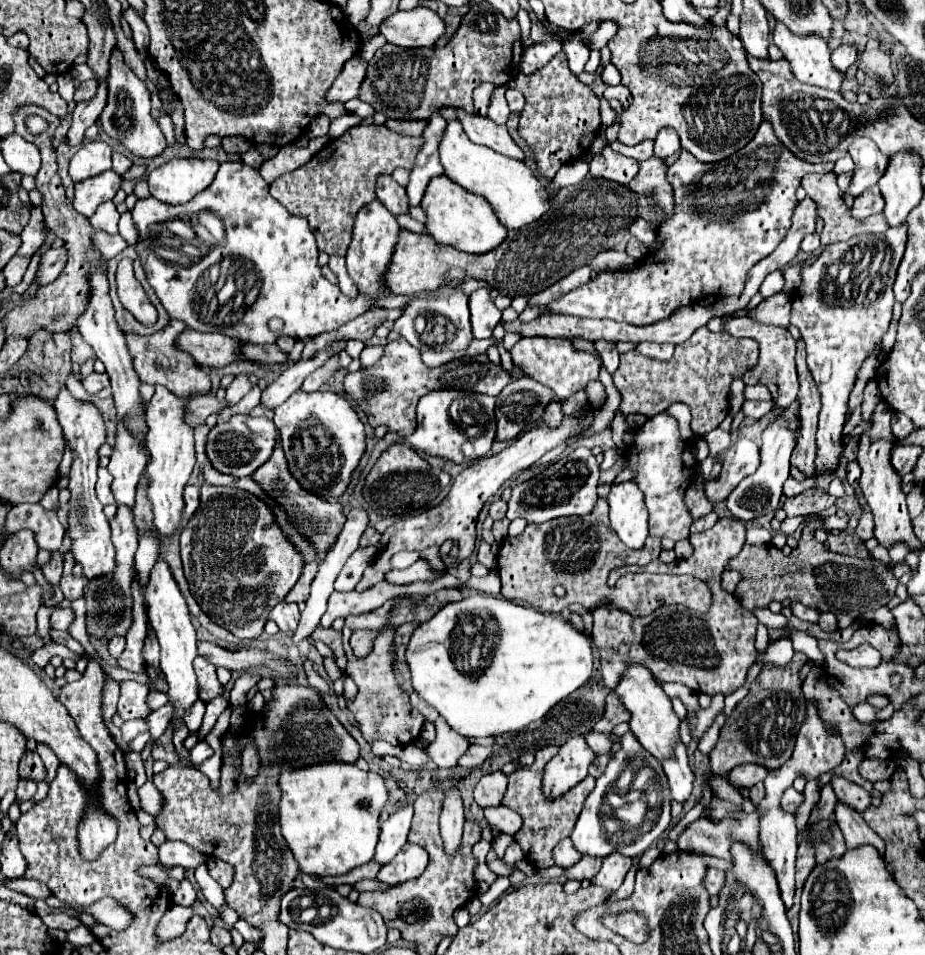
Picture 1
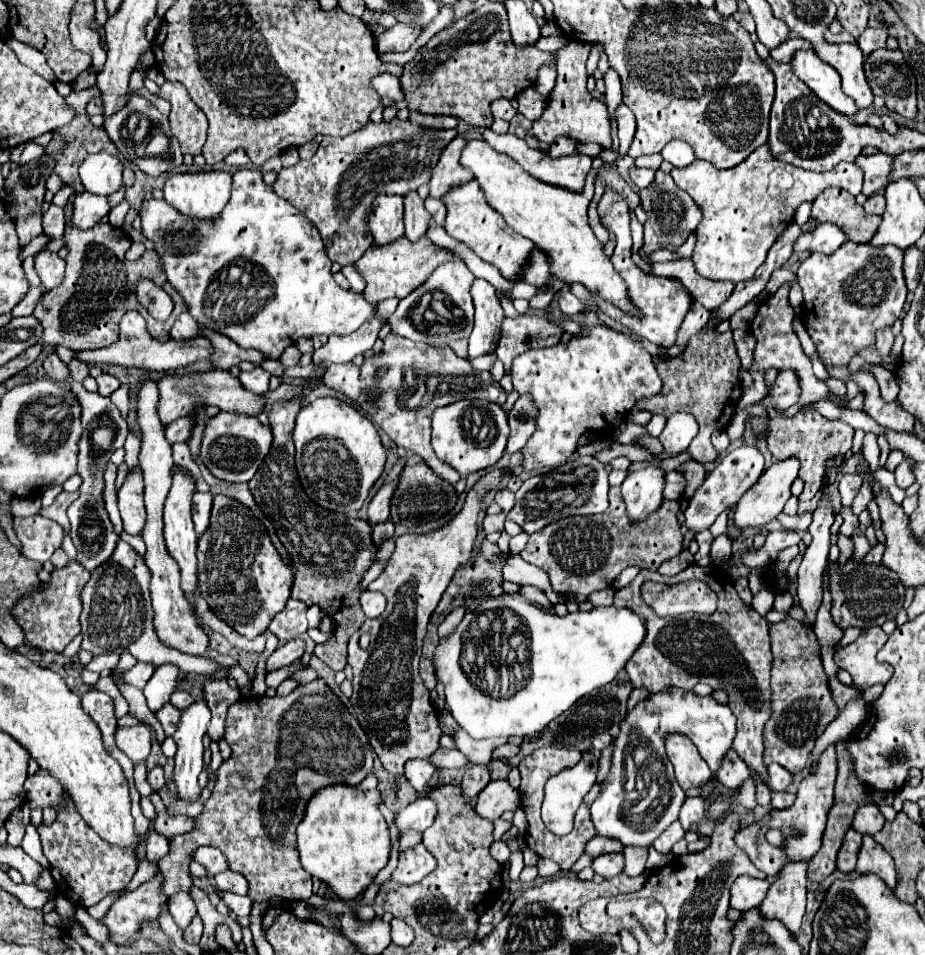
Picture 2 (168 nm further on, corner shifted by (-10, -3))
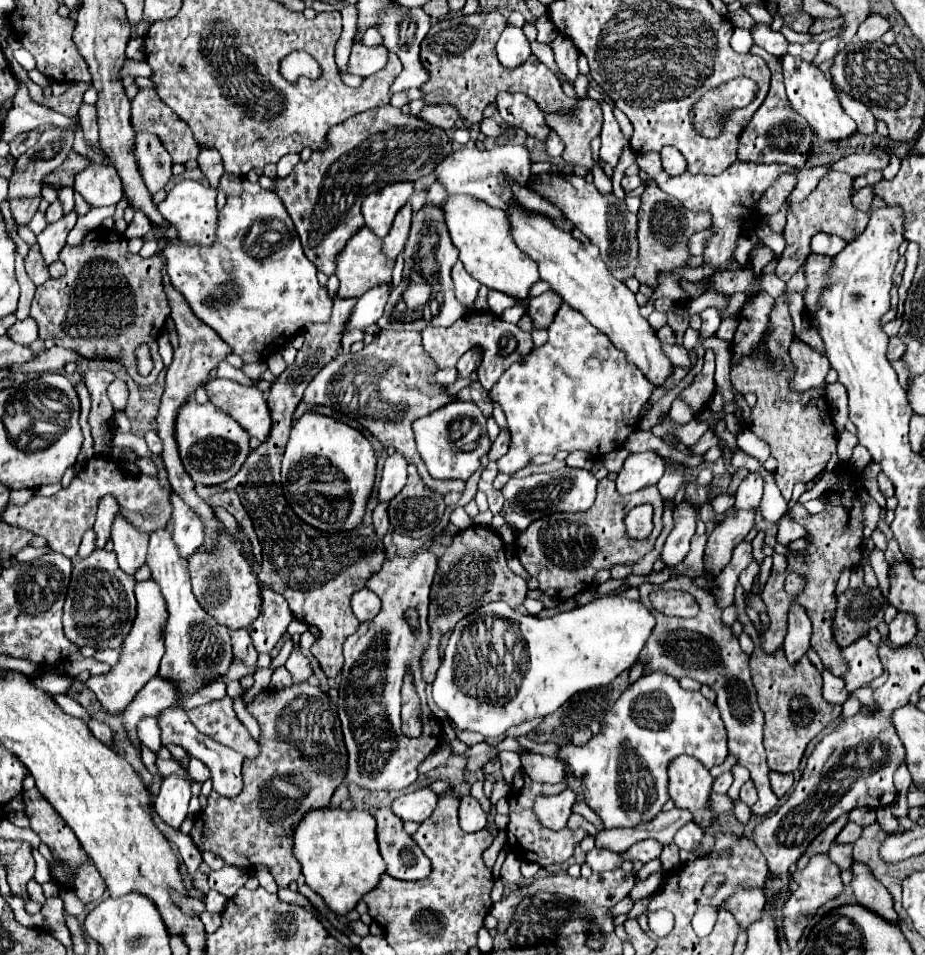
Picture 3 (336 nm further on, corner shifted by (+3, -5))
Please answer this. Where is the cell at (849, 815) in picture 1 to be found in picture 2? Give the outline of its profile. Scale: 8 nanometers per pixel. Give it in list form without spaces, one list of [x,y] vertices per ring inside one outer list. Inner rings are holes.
[[[870,834],[862,836],[862,848],[860,848],[860,854],[858,854],[856,872],[874,872],[890,888],[896,886],[896,872],[894,872],[892,856]]]

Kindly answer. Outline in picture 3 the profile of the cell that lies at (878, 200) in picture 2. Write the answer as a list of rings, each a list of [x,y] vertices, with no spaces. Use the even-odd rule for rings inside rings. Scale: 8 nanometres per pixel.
[[[865,186],[853,194],[853,206],[859,210],[869,210],[873,196],[875,196],[875,190],[871,186]]]

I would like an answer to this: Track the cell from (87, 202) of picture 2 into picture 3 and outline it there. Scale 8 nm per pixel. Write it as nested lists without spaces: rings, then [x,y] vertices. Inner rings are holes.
[[[71,212],[71,214],[65,214],[61,220],[49,224],[39,236],[37,236],[37,242],[41,246],[41,256],[43,260],[47,262],[47,266],[51,266],[53,262],[57,262],[59,258],[59,252],[61,248],[65,246],[65,238],[67,234],[71,232],[71,228],[75,226],[77,222],[77,214]]]

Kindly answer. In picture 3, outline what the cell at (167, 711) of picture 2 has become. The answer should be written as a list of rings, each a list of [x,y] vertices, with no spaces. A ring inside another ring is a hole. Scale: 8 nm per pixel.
[[[167,708],[163,710],[163,714],[159,714],[159,726],[163,730],[163,744],[177,744],[183,746],[187,750],[189,756],[199,758],[209,770],[211,770],[211,780],[213,780],[213,790],[219,792],[225,798],[235,798],[239,796],[241,788],[243,788],[243,780],[241,780],[241,764],[243,764],[243,756],[231,748],[219,746],[219,742],[213,742],[211,738],[203,736],[199,730],[195,730],[195,726],[189,722],[185,710],[181,708]]]

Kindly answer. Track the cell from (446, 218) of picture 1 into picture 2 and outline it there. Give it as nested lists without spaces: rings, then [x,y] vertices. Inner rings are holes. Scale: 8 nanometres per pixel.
[[[476,180],[454,186],[452,190],[448,190],[444,194],[442,202],[446,204],[446,210],[448,210],[448,216],[446,216],[446,222],[444,222],[446,232],[452,238],[464,242],[484,262],[494,264],[504,278],[516,280],[516,276],[520,274],[522,264],[526,264],[534,244],[504,224],[504,218],[498,212],[494,212],[488,206],[488,202],[484,200]]]

